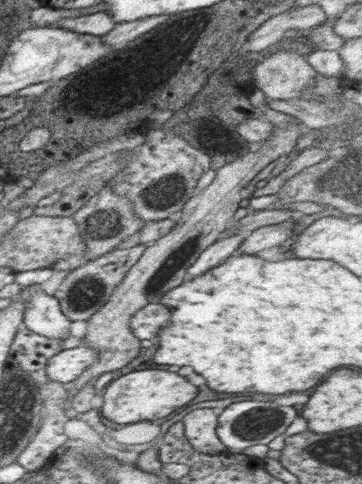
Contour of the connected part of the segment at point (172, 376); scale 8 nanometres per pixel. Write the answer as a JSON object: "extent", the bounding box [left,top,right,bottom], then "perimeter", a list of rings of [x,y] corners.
{"extent":[99,370,198,424],"perimeter":[[[136,370],[110,381],[99,400],[100,416],[116,424],[134,424],[144,420],[158,421],[165,416],[188,406],[198,394],[198,387],[192,386],[185,376],[168,370]]]}

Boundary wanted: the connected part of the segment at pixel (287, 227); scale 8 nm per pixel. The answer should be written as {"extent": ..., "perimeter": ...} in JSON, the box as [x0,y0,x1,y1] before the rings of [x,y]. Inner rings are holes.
{"extent":[242,219,296,255],"perimeter":[[[285,219],[280,224],[268,225],[246,233],[242,249],[245,253],[256,255],[260,250],[272,248],[272,246],[287,245],[292,236],[292,229],[296,219]]]}

